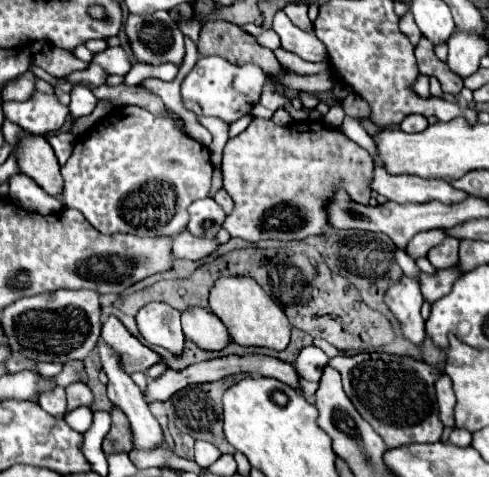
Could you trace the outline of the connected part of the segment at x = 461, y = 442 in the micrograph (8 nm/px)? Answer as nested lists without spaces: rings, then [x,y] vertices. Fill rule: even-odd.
[[[454,428],[452,430],[452,434],[450,434],[450,444],[454,444],[454,446],[470,446],[470,440],[472,440],[472,432],[468,432],[468,430],[458,430],[458,428]]]

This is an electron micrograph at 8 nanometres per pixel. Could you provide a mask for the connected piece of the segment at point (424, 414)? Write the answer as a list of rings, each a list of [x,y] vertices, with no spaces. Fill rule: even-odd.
[[[366,352],[336,356],[328,362],[342,376],[344,392],[360,416],[382,436],[386,446],[396,448],[410,442],[438,442],[444,430],[440,420],[434,382],[440,370],[410,356]]]

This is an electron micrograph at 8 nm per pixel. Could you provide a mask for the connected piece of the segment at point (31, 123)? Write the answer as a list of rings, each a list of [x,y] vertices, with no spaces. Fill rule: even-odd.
[[[34,92],[26,102],[4,102],[4,118],[22,126],[32,134],[48,134],[58,130],[68,116],[68,106],[62,106],[56,96]]]

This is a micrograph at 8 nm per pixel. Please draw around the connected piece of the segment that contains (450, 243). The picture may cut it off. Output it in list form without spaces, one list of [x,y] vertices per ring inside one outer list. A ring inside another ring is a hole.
[[[448,236],[448,240],[444,240],[442,244],[438,244],[436,248],[432,248],[428,252],[428,260],[434,268],[450,268],[458,262],[458,240]]]

